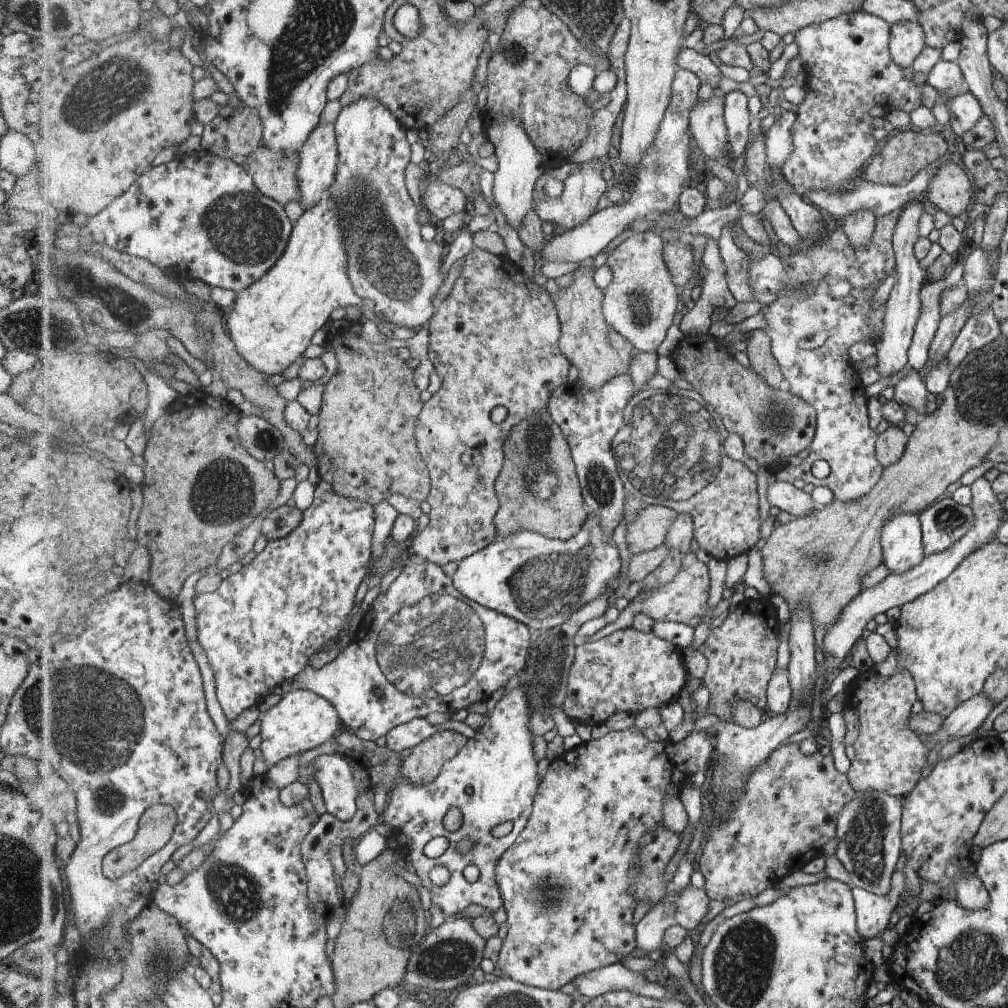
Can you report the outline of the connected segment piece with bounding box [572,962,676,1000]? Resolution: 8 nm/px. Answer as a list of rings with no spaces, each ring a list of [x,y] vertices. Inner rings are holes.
[[[621,962],[581,975],[573,980],[585,999],[592,999],[612,991],[631,990],[641,996],[657,1000],[673,1000],[676,994],[664,985],[650,981],[642,972],[635,972],[623,966]]]

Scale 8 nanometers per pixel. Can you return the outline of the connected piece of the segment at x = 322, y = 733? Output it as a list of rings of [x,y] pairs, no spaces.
[[[306,689],[293,690],[262,714],[260,750],[268,768],[287,758],[317,748],[341,733],[343,724],[337,708],[328,699]]]

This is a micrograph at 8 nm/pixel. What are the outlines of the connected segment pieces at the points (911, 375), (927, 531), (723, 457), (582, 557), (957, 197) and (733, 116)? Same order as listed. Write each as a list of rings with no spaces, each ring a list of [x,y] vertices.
[[[909,370],[909,372],[895,384],[893,391],[892,401],[913,408],[919,418],[925,416],[927,394],[925,394],[921,376],[917,371]]]
[[[951,498],[933,503],[919,514],[923,533],[924,556],[948,550],[973,526],[972,508],[961,506]]]
[[[648,389],[631,398],[627,413],[629,423],[615,440],[615,454],[621,462],[629,495],[645,504],[667,506],[677,513],[691,514],[695,520],[696,546],[718,560],[729,562],[757,546],[763,524],[759,514],[757,476],[743,462],[726,454],[725,442],[730,433],[716,408],[694,390]]]
[[[592,510],[581,531],[570,540],[551,539],[535,530],[519,530],[509,538],[500,536],[484,550],[461,560],[452,577],[455,587],[463,597],[485,608],[511,616],[533,630],[543,632],[565,625],[573,614],[589,605],[589,602],[603,596],[615,595],[616,588],[613,588],[612,583],[620,576],[621,566],[625,566],[621,550],[617,550],[611,538],[606,536],[600,525],[600,518],[597,518]]]
[[[948,160],[938,163],[926,191],[929,203],[951,219],[960,217],[971,200],[971,184],[963,168]]]
[[[733,90],[733,92],[726,95],[726,126],[731,150],[737,159],[747,152],[749,124],[751,124],[751,120],[754,117],[749,113],[747,102],[749,102],[749,98],[741,90]]]

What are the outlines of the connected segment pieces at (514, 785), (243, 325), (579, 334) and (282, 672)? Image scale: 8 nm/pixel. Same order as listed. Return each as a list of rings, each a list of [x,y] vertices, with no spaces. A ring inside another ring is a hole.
[[[522,682],[518,687],[511,690],[506,696],[496,704],[493,713],[485,724],[476,730],[476,735],[468,740],[468,745],[457,754],[456,758],[449,760],[441,775],[432,784],[414,784],[411,780],[406,780],[402,777],[395,780],[396,784],[391,794],[389,804],[386,804],[381,815],[381,821],[391,827],[391,836],[399,836],[404,833],[409,836],[409,840],[404,847],[401,846],[401,851],[407,853],[411,858],[411,866],[415,869],[415,874],[421,880],[421,892],[425,901],[430,900],[433,906],[439,908],[443,912],[446,920],[455,917],[455,914],[463,912],[469,904],[476,904],[482,908],[486,908],[492,913],[497,912],[499,908],[504,908],[504,899],[502,898],[499,884],[496,880],[496,867],[500,863],[500,859],[504,857],[505,852],[516,845],[521,833],[524,833],[528,826],[528,821],[532,818],[534,810],[534,802],[540,789],[542,779],[537,774],[537,760],[535,760],[535,752],[533,752],[533,738],[535,734],[529,728],[529,720],[532,714],[529,708],[528,692],[525,684]],[[456,807],[462,812],[464,821],[458,831],[449,832],[443,824],[445,814]],[[503,822],[512,822],[512,831],[503,839],[495,838],[491,834],[491,830]],[[439,836],[445,837],[450,843],[450,847],[444,852],[444,855],[436,859],[431,859],[425,856],[423,848],[427,846],[427,842],[431,842],[433,838]],[[471,838],[474,840],[474,847],[469,854],[461,855],[457,846],[461,840]],[[469,865],[475,865],[480,875],[476,882],[469,882],[463,874],[463,870]],[[435,866],[447,866],[451,872],[451,880],[445,886],[435,886],[429,878],[429,872]]]
[[[327,195],[313,208],[308,208],[294,226],[293,236],[284,257],[263,278],[236,294],[234,303],[225,310],[225,323],[237,352],[259,372],[273,376],[285,372],[293,362],[299,362],[312,346],[315,332],[329,322],[331,314],[341,307],[362,306],[362,299],[353,292],[347,268],[345,232],[341,212],[335,198]]]
[[[591,260],[581,263],[573,275],[573,282],[567,288],[560,288],[559,294],[552,296],[560,315],[562,336],[560,348],[568,360],[578,370],[578,381],[587,390],[601,390],[607,382],[617,376],[628,374],[631,359],[636,354],[633,344],[620,334],[603,316],[603,294],[595,283],[595,268]]]
[[[321,480],[317,485],[313,506],[304,511],[303,522],[289,536],[280,540],[268,541],[264,550],[249,565],[245,565],[239,572],[227,577],[215,592],[194,596],[198,643],[205,651],[214,673],[214,678],[216,679],[216,696],[229,723],[239,718],[245,710],[258,705],[277,686],[283,684],[283,682],[297,678],[297,674],[301,674],[301,672],[307,670],[309,658],[313,654],[321,652],[323,644],[331,644],[331,641],[334,644],[347,630],[347,625],[355,609],[355,602],[357,602],[359,586],[363,584],[363,580],[365,580],[365,576],[369,572],[369,565],[372,565],[372,541],[375,530],[375,506],[369,504],[369,502],[357,500],[357,498],[348,498],[344,495],[336,494],[336,491],[329,482]]]

